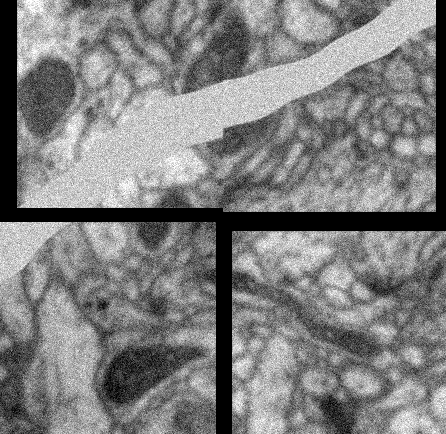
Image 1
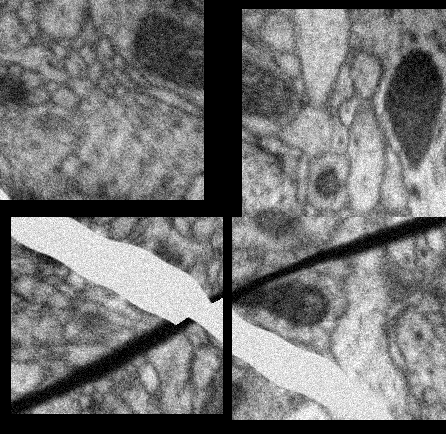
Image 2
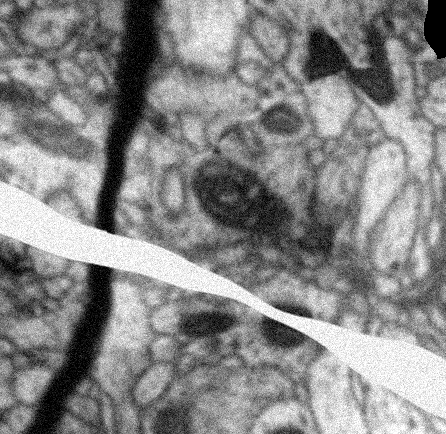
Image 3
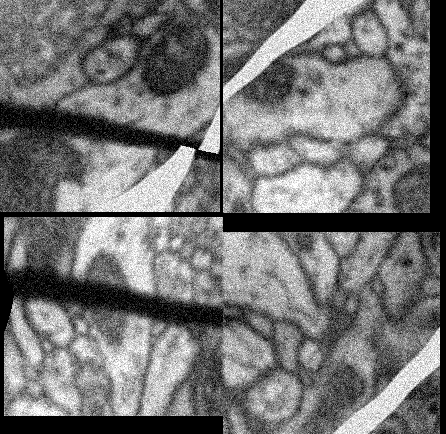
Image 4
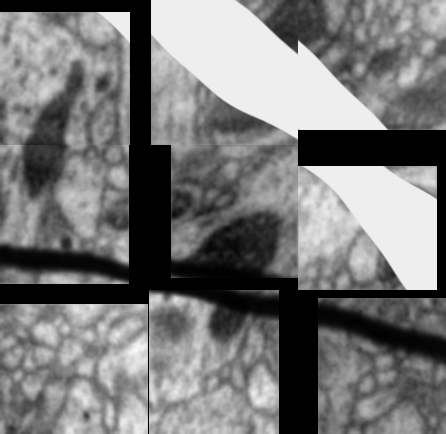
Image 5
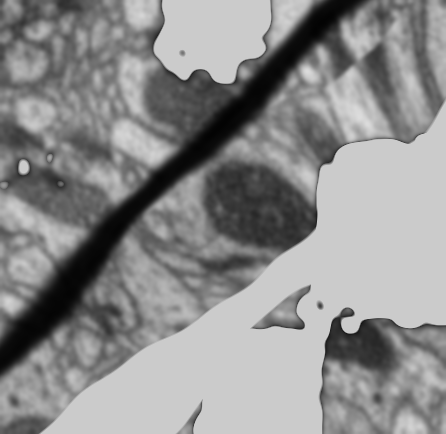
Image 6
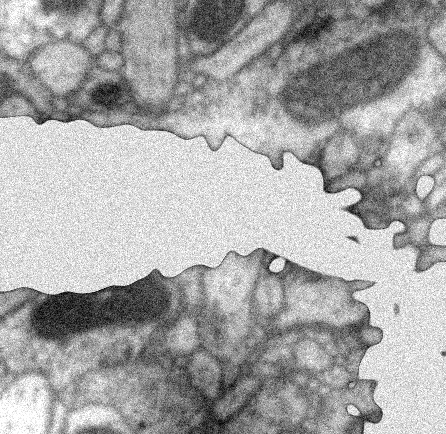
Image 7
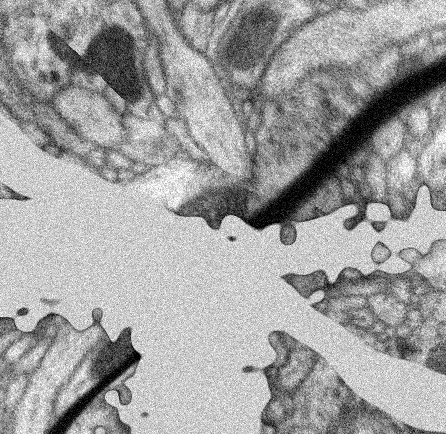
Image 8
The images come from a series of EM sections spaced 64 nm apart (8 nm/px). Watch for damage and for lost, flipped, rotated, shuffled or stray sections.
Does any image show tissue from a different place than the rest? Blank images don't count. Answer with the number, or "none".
4

